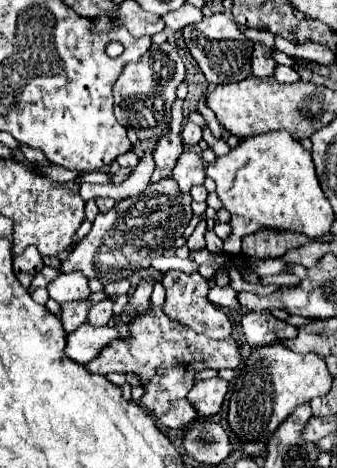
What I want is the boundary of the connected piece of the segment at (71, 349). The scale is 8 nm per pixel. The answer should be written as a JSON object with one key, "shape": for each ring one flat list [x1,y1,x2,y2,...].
{"shape":[[82,324,82,328,74,330,66,338,66,356,72,358,76,364,86,364,90,362,100,348,104,348,108,342,112,342,118,336,118,324,114,328,110,326,92,326,92,324]]}

